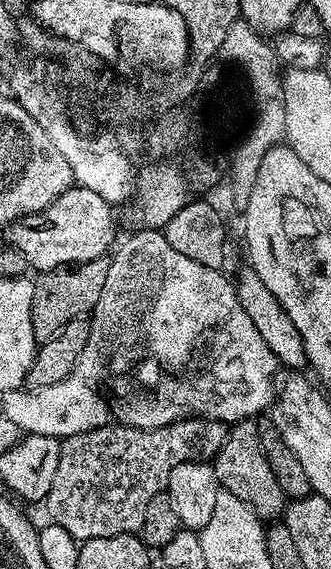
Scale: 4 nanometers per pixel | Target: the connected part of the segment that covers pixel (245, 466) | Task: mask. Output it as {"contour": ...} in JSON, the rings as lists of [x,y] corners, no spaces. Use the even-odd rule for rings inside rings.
{"contour":[[[255,420],[237,421],[229,428],[228,440],[224,441],[212,459],[212,466],[217,484],[236,495],[261,520],[274,521],[283,514],[286,498],[266,459]]]}

